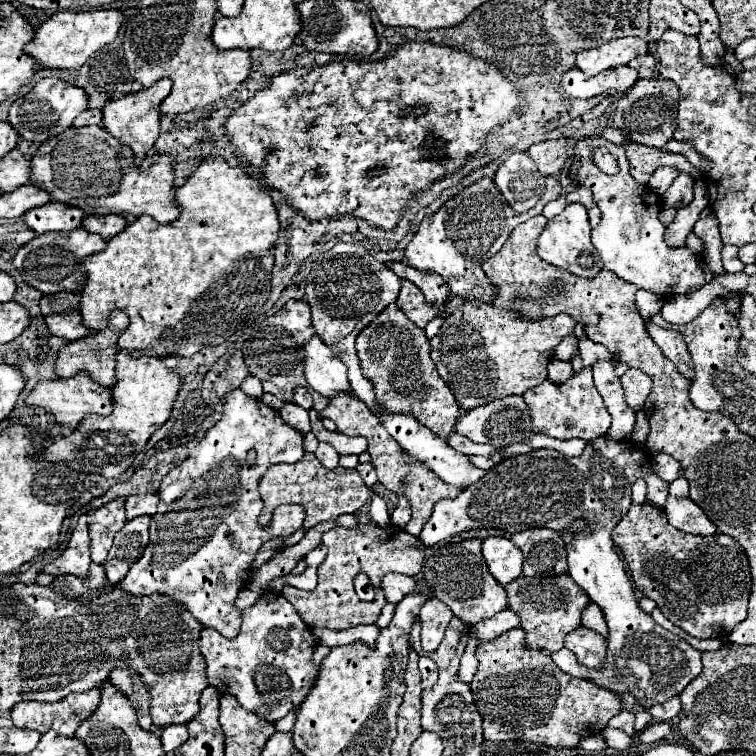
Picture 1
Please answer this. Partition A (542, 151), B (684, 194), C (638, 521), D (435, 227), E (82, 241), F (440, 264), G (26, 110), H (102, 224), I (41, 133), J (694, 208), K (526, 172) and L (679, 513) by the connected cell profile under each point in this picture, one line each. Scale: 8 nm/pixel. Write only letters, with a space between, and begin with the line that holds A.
A
B
C
D F
E
G I
H
J
K
L

